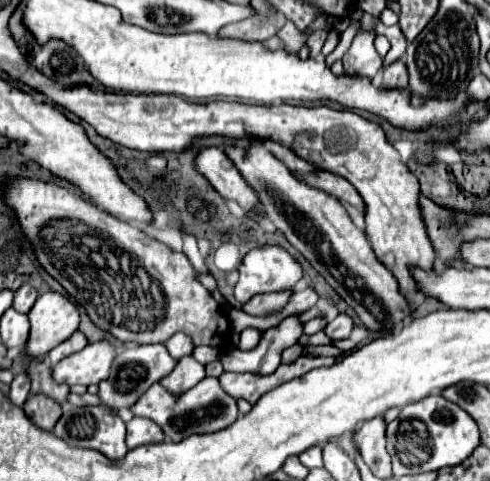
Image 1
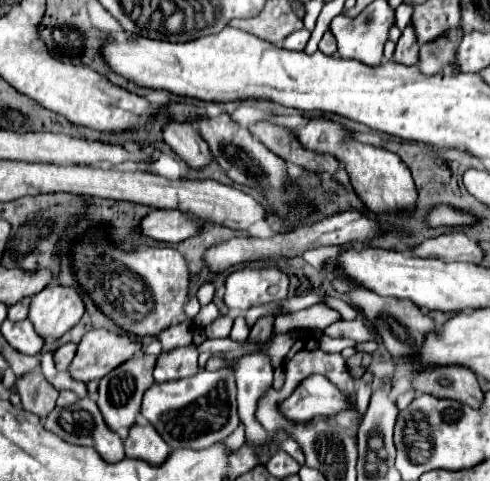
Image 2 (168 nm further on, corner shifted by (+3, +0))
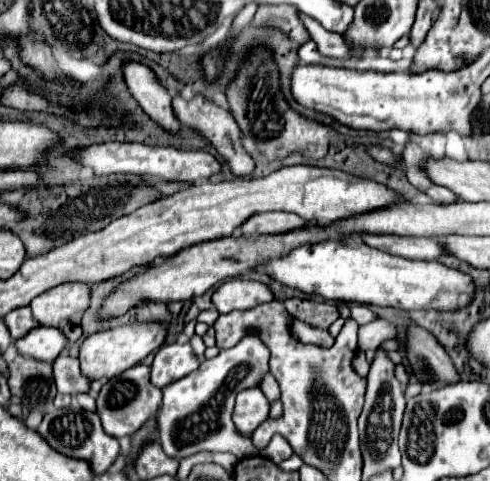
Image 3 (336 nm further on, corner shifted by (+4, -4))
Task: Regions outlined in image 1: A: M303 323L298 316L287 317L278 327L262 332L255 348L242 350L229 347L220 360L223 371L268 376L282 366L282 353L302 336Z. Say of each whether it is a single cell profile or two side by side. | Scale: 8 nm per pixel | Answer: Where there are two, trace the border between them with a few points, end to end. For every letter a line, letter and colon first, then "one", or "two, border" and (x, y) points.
A: one

